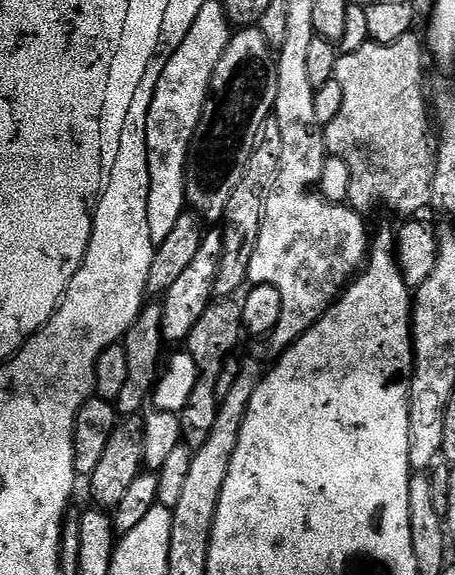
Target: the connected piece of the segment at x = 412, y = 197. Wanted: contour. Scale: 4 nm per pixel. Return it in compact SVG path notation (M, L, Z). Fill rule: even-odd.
M414 32L401 35L401 39L397 39L397 43L377 43L368 40L357 51L352 53L343 53L339 61L335 64L335 76L333 80L341 83L343 88L343 98L341 99L341 111L337 111L337 115L324 128L323 141L327 145L327 151L330 156L340 157L341 160L349 167L349 175L351 182L349 183L349 195L347 201L350 208L356 213L370 215L378 205L388 205L395 213L400 213L403 219L411 219L419 215L424 208L425 210L431 204L431 196L433 195L433 179L437 176L437 137L431 134L431 125L427 122L427 101L423 98L423 53L425 57L425 45L422 40L415 38Z

